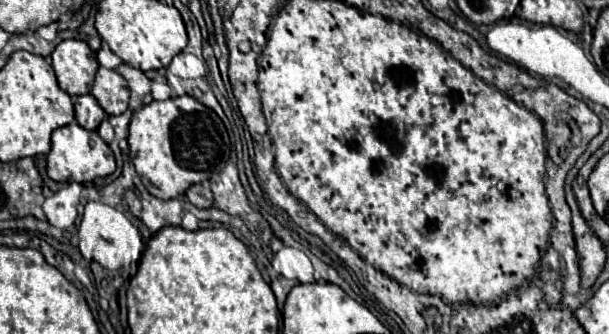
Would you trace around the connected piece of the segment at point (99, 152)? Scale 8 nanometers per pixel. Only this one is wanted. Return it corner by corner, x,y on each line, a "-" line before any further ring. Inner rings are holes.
70,122
52,132
52,148
48,152
48,176
56,182
90,182
116,170
110,146
94,132
84,130
78,122

